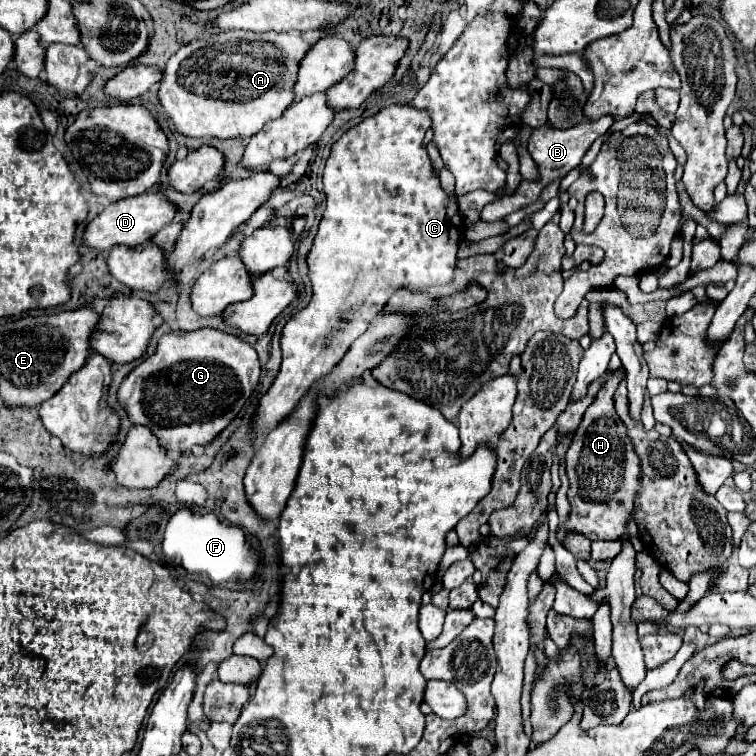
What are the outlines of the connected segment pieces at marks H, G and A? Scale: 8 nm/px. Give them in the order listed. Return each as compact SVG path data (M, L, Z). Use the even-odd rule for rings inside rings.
M613 375L605 381L595 401L583 415L573 443L567 451L567 499L571 505L569 519L559 525L557 539L563 541L567 533L581 533L590 541L621 539L625 533L625 519L633 509L633 497L639 489L639 457L627 435L625 423L617 417L613 407L613 395L619 381L625 375Z
M197 329L197 331L173 331L161 337L155 355L147 357L135 367L119 387L119 403L127 409L133 425L149 427L163 447L175 453L187 453L195 445L209 445L243 409L253 395L261 375L257 351L237 335L221 329Z
M299 31L207 33L181 45L167 61L159 85L161 105L177 131L187 137L253 137L267 121L281 117L295 101L293 83L307 51L309 43Z

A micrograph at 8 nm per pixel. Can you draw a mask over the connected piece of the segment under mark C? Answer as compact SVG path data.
M391 105L349 129L333 145L323 171L327 209L307 257L313 299L303 311L295 313L283 329L281 371L269 393L261 397L253 419L255 435L271 431L297 407L309 387L317 379L323 379L347 353L351 343L365 333L371 319L387 305L389 297L399 287L405 285L409 289L423 289L451 283L465 221L459 215L457 197L443 193L439 179L433 175L429 155L423 149L423 137L429 127L429 113L413 109L411 105Z

